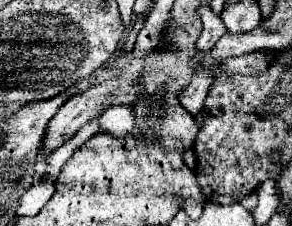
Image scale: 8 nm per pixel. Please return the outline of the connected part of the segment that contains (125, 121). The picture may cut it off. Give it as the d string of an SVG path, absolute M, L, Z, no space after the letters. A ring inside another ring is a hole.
M116 105L104 111L104 115L100 117L100 129L118 139L124 139L132 131L134 119L136 119L134 105Z

